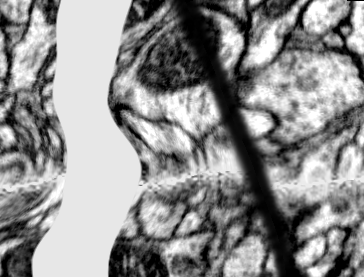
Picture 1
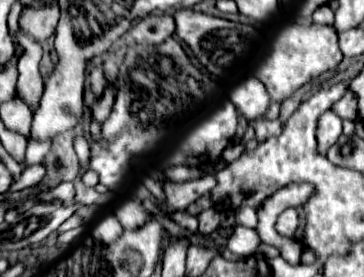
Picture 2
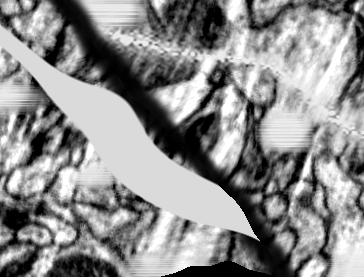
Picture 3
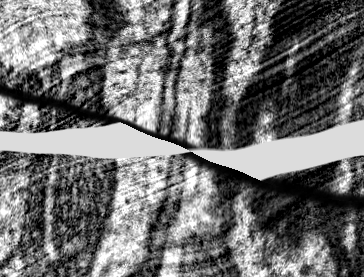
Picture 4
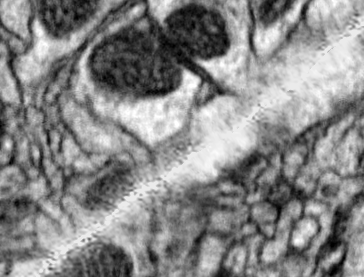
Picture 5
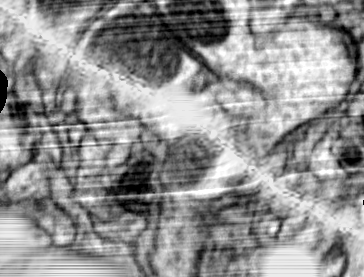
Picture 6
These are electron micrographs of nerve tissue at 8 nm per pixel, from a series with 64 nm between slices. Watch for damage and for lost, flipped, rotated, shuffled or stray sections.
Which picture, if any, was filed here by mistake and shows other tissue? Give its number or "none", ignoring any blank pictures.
4

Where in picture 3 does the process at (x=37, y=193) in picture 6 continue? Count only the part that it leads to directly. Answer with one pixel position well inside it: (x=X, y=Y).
(x=34, y=178)

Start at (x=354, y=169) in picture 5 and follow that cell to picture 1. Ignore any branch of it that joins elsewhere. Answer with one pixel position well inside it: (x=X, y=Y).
(x=351, y=160)

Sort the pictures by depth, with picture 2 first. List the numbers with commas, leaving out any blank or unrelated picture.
2, 1, 5, 6, 3

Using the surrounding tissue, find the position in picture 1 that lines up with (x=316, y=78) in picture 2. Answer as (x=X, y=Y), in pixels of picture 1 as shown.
(x=344, y=109)

